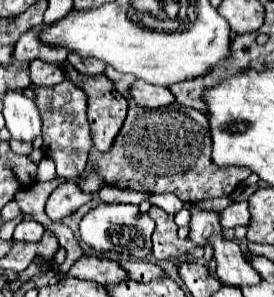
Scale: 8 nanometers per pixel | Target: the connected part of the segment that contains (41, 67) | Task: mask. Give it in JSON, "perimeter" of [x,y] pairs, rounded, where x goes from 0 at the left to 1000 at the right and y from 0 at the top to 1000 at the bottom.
{"perimeter":[[[113,205],[113,279],[120,286],[208,286],[223,273],[245,266],[245,253],[230,246],[230,219],[223,212],[164,212],[164,205]]]}

